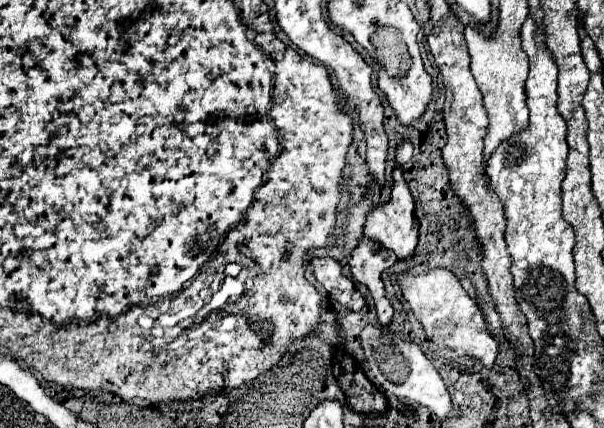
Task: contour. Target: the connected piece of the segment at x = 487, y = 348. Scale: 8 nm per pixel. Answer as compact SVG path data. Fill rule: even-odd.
M433 268L425 274L403 274L399 278L399 286L403 290L403 298L411 304L415 318L423 324L425 332L435 344L443 344L453 350L463 350L465 354L481 360L483 366L493 368L499 344L487 332L485 316L453 272L449 272L447 268Z

